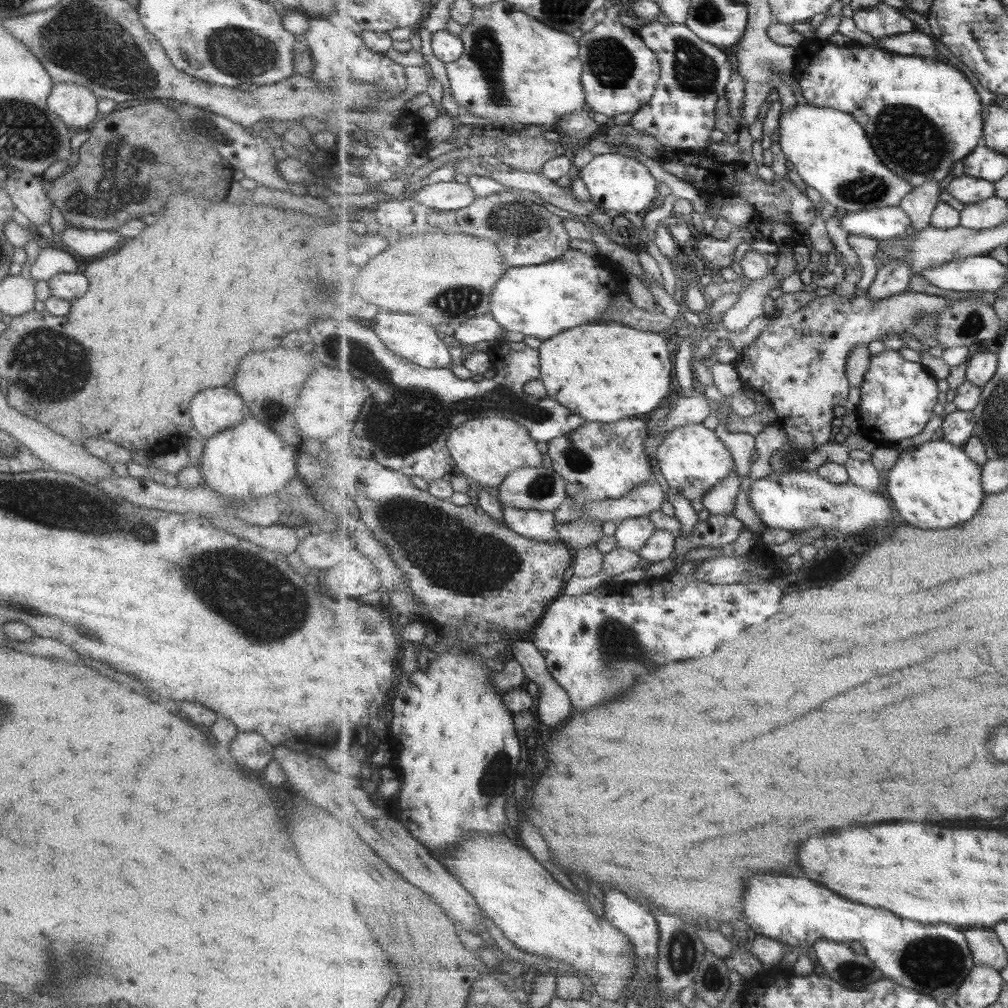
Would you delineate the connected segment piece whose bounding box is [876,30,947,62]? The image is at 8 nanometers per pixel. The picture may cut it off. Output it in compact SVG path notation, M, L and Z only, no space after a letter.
M920 30L909 34L900 34L896 37L876 40L880 41L880 49L891 51L895 54L932 58L947 62L946 57L942 56L940 50L938 50L937 38L932 35L928 36L928 34L924 34Z

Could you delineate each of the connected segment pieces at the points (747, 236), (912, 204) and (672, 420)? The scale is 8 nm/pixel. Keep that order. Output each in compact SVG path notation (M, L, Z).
M734 228L728 239L715 238L705 233L692 247L697 255L710 260L717 269L728 269L734 264L738 246L744 241L751 244L757 239L748 228Z
M934 180L923 186L915 188L904 200L902 207L907 210L907 213L912 217L914 231L913 234L924 232L928 226L932 225L932 218L940 198L942 198L942 184Z
M702 390L694 397L684 396L678 401L674 411L670 411L668 419L662 423L660 438L665 439L678 426L704 424L706 418L710 418L710 414L712 414L710 399Z

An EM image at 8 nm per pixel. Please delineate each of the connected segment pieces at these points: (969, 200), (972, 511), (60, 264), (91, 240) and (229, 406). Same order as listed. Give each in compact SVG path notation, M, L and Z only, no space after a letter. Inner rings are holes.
M966 174L954 179L947 190L965 206L990 200L997 195L994 182Z
M934 438L923 445L911 446L908 451L902 453L896 466L888 472L887 488L896 508L902 510L904 518L910 524L926 530L946 530L962 522L970 522L980 512L984 498L988 495L984 484L984 468L984 465L976 462L968 454L965 447L952 444L945 438Z
M43 243L36 261L30 266L30 271L36 281L49 281L56 274L78 272L78 262L72 254L57 249L56 245Z
M70 224L58 235L62 239L60 243L70 251L94 259L113 252L125 239L116 230L81 229Z
M218 386L198 392L192 398L190 414L194 429L207 439L238 425L251 412L236 389Z

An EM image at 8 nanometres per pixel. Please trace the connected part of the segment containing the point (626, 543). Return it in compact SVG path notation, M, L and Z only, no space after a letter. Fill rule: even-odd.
M650 517L630 518L619 523L616 536L620 548L641 552L658 530Z

